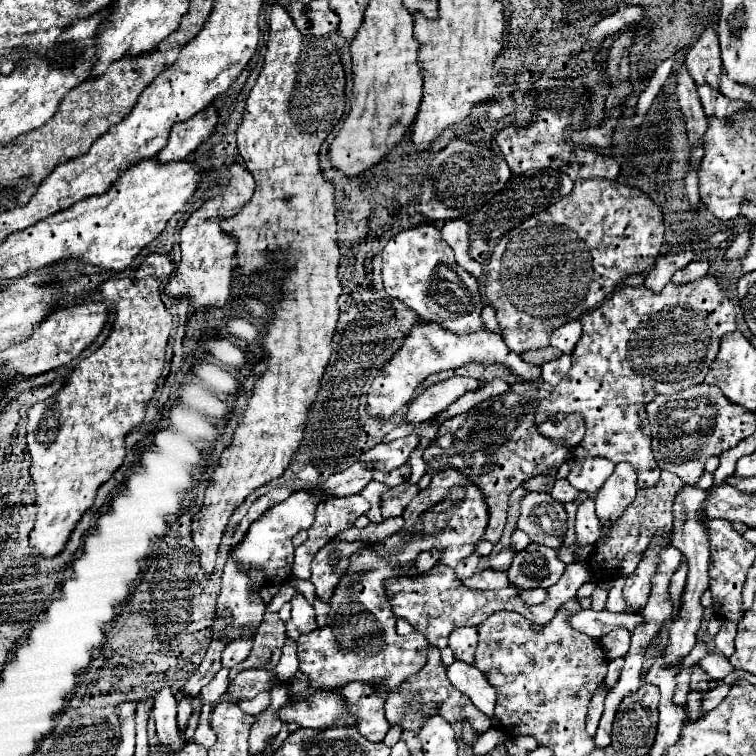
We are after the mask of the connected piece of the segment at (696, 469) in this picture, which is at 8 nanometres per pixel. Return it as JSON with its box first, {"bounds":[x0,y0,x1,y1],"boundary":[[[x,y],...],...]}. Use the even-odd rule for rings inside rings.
{"bounds":[647,383,755,485],"boundary":[[[701,383],[701,391],[687,389],[673,397],[657,397],[647,405],[647,415],[657,465],[681,477],[687,485],[693,485],[701,477],[703,465],[711,455],[721,455],[755,433],[755,415],[731,405],[715,385],[705,383]]]}

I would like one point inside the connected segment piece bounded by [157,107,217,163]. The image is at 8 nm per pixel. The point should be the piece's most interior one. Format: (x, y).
(184, 137)

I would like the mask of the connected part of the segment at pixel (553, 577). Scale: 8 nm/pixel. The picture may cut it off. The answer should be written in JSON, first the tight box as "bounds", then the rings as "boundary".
{"bounds":[507,543,565,589],"boundary":[[[531,543],[519,551],[507,571],[509,581],[521,589],[551,587],[565,571],[565,563],[557,557],[557,549]]]}

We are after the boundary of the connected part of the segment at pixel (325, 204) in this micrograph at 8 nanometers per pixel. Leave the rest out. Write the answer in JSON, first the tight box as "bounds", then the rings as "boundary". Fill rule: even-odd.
{"bounds":[191,5,345,573],"boundary":[[[271,5],[271,29],[267,41],[267,53],[263,61],[263,69],[253,85],[251,93],[245,99],[243,121],[237,129],[237,145],[243,163],[255,177],[255,193],[245,207],[237,211],[237,215],[229,217],[227,223],[221,223],[221,229],[233,237],[237,237],[237,259],[243,275],[251,275],[261,271],[261,267],[269,261],[265,251],[285,249],[289,255],[289,271],[283,279],[281,293],[285,295],[269,321],[269,331],[265,335],[263,347],[267,353],[267,371],[257,381],[253,395],[249,397],[247,409],[239,427],[233,433],[233,441],[223,451],[217,471],[207,483],[205,497],[215,497],[203,501],[201,513],[195,515],[191,525],[191,535],[201,551],[201,565],[205,573],[213,573],[215,553],[221,543],[221,535],[227,527],[229,517],[243,503],[243,499],[257,487],[277,479],[287,469],[293,453],[299,447],[303,437],[307,409],[315,401],[315,393],[319,391],[319,381],[325,371],[325,365],[331,357],[331,337],[335,331],[335,323],[339,317],[337,297],[341,295],[341,283],[337,277],[339,263],[339,245],[337,245],[337,223],[335,223],[335,201],[333,201],[333,185],[325,179],[319,167],[319,147],[325,137],[337,125],[339,109],[345,105],[345,69],[339,57],[337,45],[329,37],[307,37],[303,35],[289,13],[279,5]]]}

